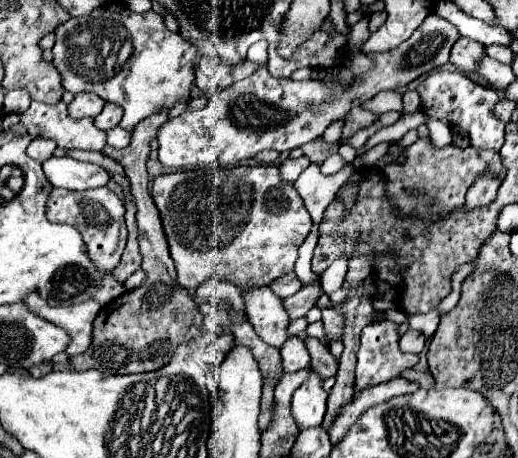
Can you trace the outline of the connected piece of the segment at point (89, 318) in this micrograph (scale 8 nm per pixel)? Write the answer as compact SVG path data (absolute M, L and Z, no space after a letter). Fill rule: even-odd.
M37 291L29 293L25 297L25 307L29 307L35 315L41 315L43 319L49 319L51 323L57 323L59 327L63 327L69 337L71 343L65 349L67 355L79 355L81 351L85 351L91 343L91 329L93 329L93 321L101 311L102 307L95 299L89 299L85 303L73 305L73 307L49 307L45 305L45 301L37 295Z

